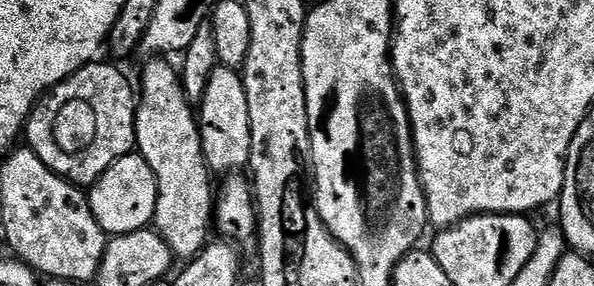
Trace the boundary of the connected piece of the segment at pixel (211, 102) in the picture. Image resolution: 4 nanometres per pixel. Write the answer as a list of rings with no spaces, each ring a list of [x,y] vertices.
[[[216,66],[210,73],[210,85],[198,105],[198,122],[202,149],[209,171],[224,177],[229,173],[243,172],[250,164],[250,105],[246,105],[244,76],[229,67]]]

